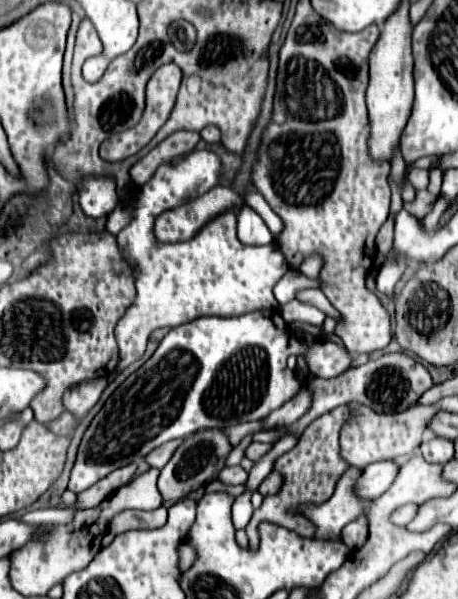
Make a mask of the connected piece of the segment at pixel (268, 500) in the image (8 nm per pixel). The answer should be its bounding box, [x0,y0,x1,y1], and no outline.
[245,406,349,550]

